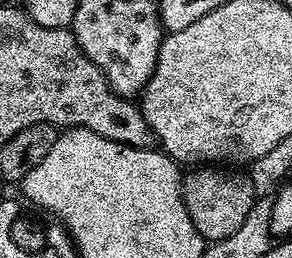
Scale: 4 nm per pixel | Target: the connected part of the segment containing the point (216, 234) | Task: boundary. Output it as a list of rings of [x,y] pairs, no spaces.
[[[201,166],[188,171],[182,179],[181,196],[191,222],[207,242],[225,240],[235,234],[246,221],[257,197],[248,173],[223,166]]]

